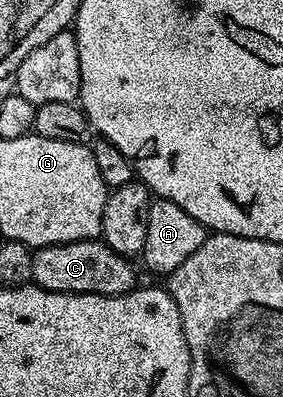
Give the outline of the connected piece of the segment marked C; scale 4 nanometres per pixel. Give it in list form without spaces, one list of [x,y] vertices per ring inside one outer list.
[[[103,239],[58,243],[33,252],[32,281],[46,291],[97,293],[103,297],[117,297],[132,292],[137,284],[132,265],[129,258],[118,255]]]

